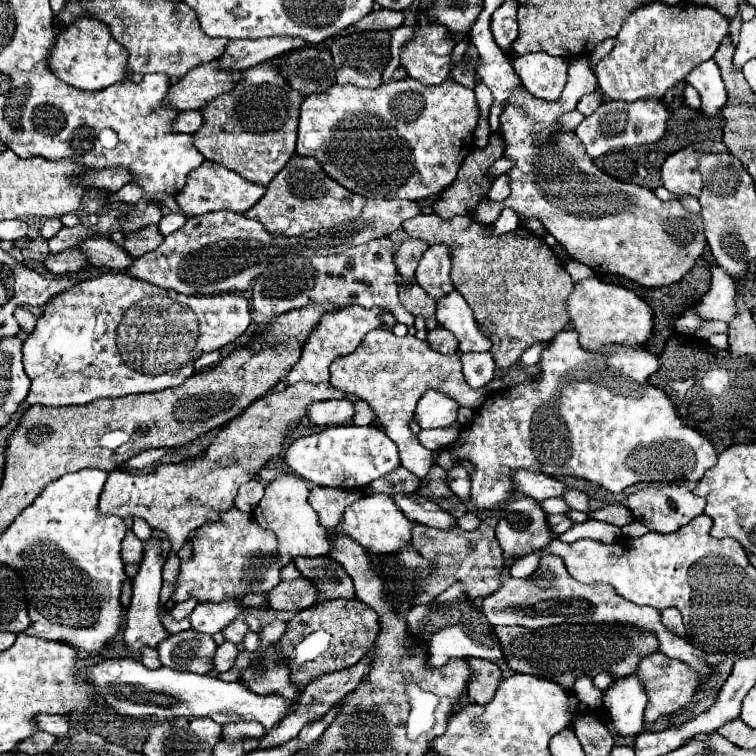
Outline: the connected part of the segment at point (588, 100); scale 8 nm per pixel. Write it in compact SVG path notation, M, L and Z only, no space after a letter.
M596 91L596 93L592 93L592 95L582 97L576 109L578 109L580 113L584 113L584 115L590 115L590 113L594 113L594 111L596 111L596 107L600 107L602 103L604 103L604 97L602 97L602 93L600 93L600 91Z

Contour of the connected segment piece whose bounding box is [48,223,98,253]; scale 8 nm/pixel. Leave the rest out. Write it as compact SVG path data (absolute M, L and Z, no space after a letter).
M82 223L74 225L74 227L62 227L62 229L48 241L48 243L50 243L50 251L54 251L54 253L66 251L66 249L70 249L70 247L78 245L80 241L84 241L84 239L88 239L88 237L94 237L94 235L98 235L98 233L92 231L92 229L88 229L88 227L82 225Z

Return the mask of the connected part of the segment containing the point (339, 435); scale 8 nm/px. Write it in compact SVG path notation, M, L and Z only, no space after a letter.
M370 425L326 427L320 433L294 441L284 455L286 455L288 467L302 479L312 481L314 485L330 485L330 487L342 487L342 489L362 489L374 479L400 467L396 445L390 441L386 433Z

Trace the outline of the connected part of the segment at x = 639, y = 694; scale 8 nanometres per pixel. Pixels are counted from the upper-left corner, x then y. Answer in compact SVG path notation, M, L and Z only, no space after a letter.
M636 675L616 679L606 691L602 691L602 703L612 717L612 725L624 737L634 737L642 731L646 693L644 683Z

